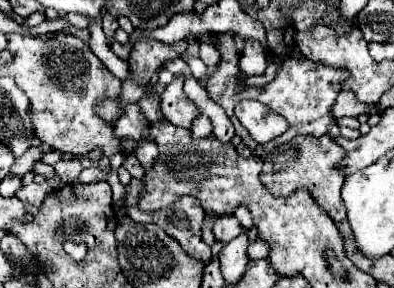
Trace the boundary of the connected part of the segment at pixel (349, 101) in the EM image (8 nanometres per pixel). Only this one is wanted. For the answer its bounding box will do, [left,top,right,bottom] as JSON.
[332,92,376,118]

